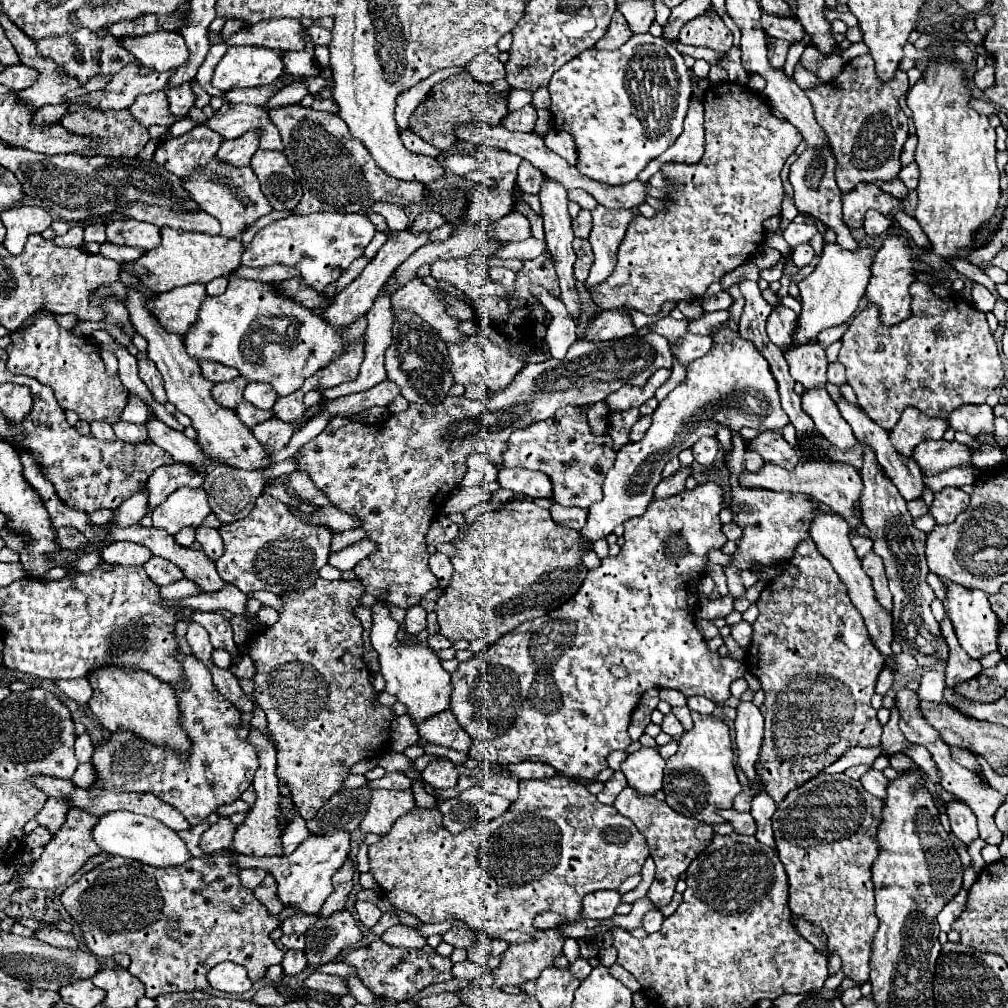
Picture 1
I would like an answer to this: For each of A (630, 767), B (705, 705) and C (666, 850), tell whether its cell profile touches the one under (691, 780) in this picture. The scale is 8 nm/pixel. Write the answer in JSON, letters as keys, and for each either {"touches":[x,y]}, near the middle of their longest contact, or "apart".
{"A":{"touches":[663,775]},"B":{"touches":[702,714]},"C":{"touches":[686,815]}}

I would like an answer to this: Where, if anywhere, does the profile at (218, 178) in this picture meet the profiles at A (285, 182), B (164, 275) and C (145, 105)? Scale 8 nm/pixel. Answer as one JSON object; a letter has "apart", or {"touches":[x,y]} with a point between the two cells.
{"A":{"touches":[260,188]},"B":{"touches":[229,237]},"C":"apart"}

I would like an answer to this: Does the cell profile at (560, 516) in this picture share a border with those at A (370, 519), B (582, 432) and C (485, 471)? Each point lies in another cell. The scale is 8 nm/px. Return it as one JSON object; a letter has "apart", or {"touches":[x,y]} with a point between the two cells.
{"A":"apart","B":{"touches":[568,506]},"C":"apart"}

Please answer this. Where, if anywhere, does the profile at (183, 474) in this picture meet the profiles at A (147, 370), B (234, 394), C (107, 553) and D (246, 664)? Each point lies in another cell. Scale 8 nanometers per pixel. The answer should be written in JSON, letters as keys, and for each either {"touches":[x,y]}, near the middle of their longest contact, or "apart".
{"A":"apart","B":"apart","C":"apart","D":"apart"}

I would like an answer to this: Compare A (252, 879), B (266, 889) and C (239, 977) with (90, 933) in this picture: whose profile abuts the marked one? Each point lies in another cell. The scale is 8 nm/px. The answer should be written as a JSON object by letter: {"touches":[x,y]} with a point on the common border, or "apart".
{"A":{"touches":[241,883]},"B":{"touches":[263,905]},"C":{"touches":[231,962]}}

